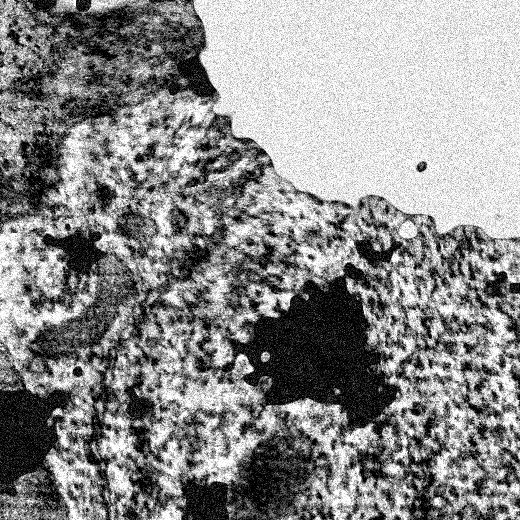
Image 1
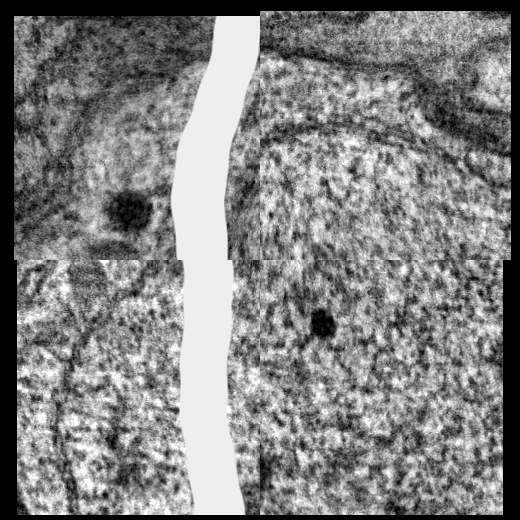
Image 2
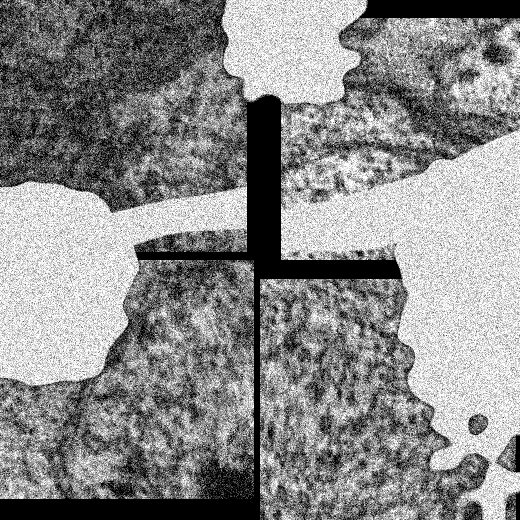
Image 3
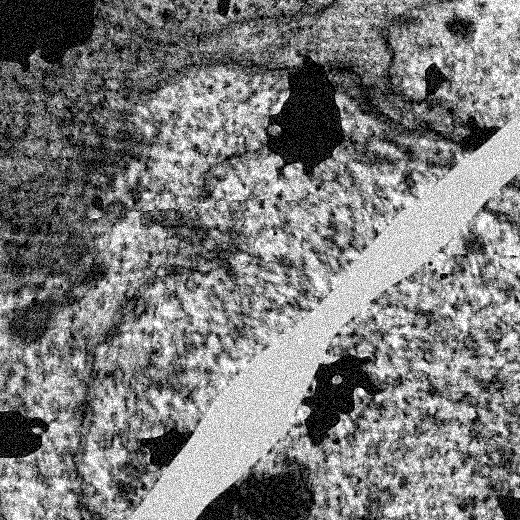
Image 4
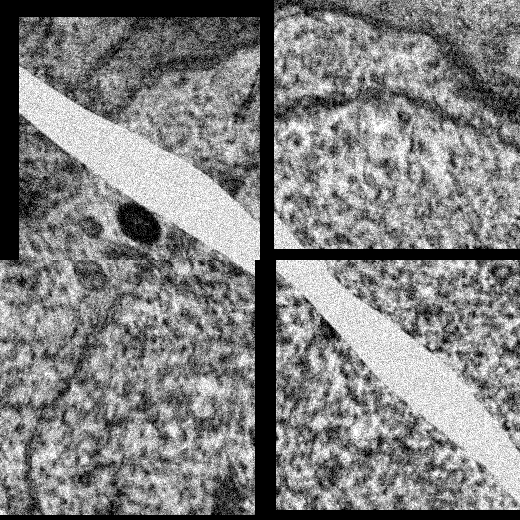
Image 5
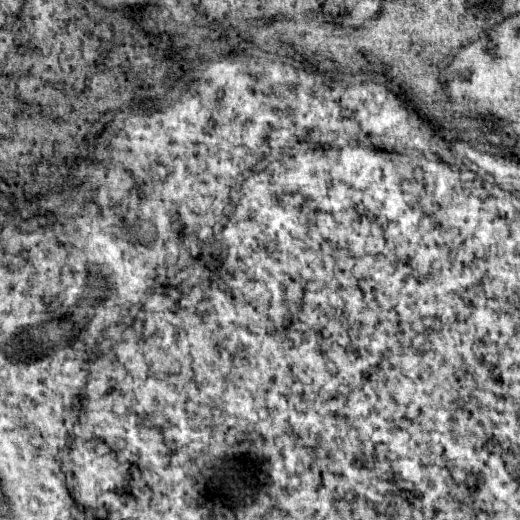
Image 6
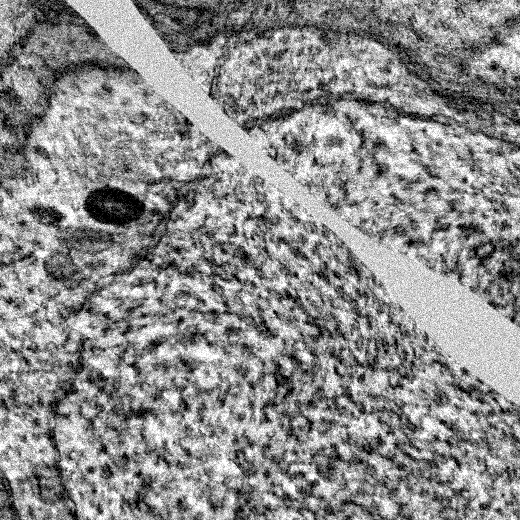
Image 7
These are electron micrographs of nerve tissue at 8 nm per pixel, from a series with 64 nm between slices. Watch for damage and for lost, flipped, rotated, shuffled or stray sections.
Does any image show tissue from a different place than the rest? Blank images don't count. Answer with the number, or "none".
none

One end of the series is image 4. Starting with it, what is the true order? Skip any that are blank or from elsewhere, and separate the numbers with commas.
4, 3, 6, 1, 2, 5, 7

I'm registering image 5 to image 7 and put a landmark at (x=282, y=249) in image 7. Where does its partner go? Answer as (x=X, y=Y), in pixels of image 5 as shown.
(x=325, y=235)

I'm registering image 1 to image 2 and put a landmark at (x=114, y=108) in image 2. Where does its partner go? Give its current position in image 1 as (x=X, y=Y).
(x=94, y=104)

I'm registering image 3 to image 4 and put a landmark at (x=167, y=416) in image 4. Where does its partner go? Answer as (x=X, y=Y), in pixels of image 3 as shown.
(x=172, y=431)

